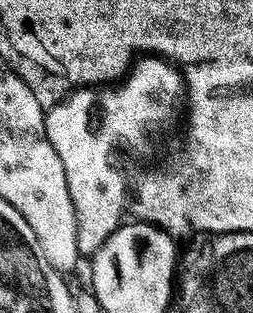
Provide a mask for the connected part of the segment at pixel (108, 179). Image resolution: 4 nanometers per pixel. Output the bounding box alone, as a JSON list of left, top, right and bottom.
[45,56,186,256]

